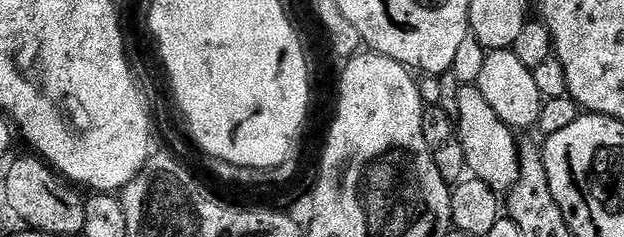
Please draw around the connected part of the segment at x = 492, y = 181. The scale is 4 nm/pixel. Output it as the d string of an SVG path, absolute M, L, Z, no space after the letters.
M463 86L458 91L459 97L455 100L454 111L457 113L457 131L463 147L466 171L474 179L485 182L494 192L506 194L517 182L519 173L516 133L509 126L505 126L505 122L501 122L497 114L493 114L493 106L485 102L485 94L481 94L478 86Z

